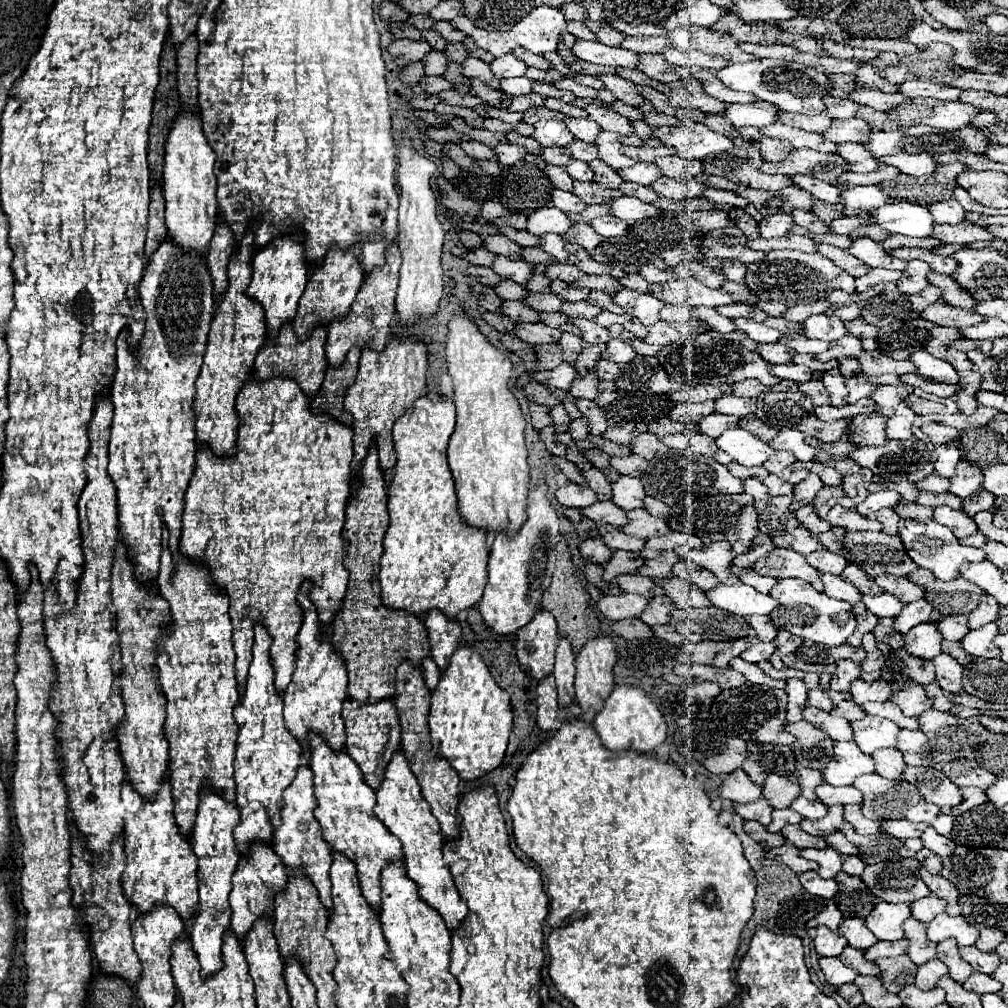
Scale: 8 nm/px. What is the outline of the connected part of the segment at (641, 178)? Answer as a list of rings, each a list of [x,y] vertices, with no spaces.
[[[637,162],[631,168],[619,170],[619,174],[621,174],[623,180],[635,182],[635,184],[643,184],[643,186],[651,186],[655,180],[659,180],[663,176],[659,166],[651,164],[651,162]]]

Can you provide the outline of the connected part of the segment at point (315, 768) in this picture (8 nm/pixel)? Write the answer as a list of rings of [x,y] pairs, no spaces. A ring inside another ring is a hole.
[[[309,732],[309,768],[313,772],[313,784],[315,784],[315,818],[321,824],[323,838],[329,842],[333,850],[341,850],[345,856],[349,856],[357,864],[359,882],[363,896],[369,900],[371,906],[379,908],[381,904],[381,884],[379,874],[381,868],[391,860],[401,860],[401,842],[395,834],[389,832],[389,828],[375,816],[373,804],[375,804],[375,792],[369,784],[365,784],[363,772],[359,772],[359,766],[355,760],[347,754],[347,750],[333,750],[327,746],[325,738],[319,734]]]

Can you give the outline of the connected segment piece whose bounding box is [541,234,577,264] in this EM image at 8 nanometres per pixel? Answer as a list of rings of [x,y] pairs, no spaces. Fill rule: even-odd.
[[[545,234],[543,236],[543,242],[541,242],[541,248],[545,252],[549,252],[551,256],[555,256],[557,262],[565,262],[565,264],[577,264],[577,256],[573,256],[571,252],[565,250],[567,242],[561,234]]]

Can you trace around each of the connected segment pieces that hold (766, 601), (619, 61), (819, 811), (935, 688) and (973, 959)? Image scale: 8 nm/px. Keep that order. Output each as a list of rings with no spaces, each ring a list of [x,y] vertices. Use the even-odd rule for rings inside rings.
[[[719,584],[717,588],[707,592],[707,598],[711,600],[713,606],[743,618],[749,618],[753,614],[771,614],[781,606],[779,600],[775,600],[773,596],[761,594],[753,586],[745,584],[735,584],[735,586]]]
[[[597,40],[593,42],[577,42],[573,46],[573,52],[579,60],[593,62],[593,64],[603,64],[603,66],[613,66],[613,68],[637,68],[639,66],[639,54],[625,50],[625,48],[615,48],[615,46],[605,46]]]
[[[799,796],[797,800],[793,800],[791,808],[795,812],[799,812],[803,818],[809,818],[809,820],[819,820],[819,818],[823,818],[827,814],[827,806],[823,802],[819,802],[819,800],[811,802],[811,800],[803,798],[803,796]]]
[[[937,682],[925,686],[925,690],[929,690],[929,696],[931,696],[931,700],[933,700],[933,708],[937,708],[937,710],[945,710],[945,712],[953,708],[953,702],[949,700],[949,694],[947,694]]]
[[[967,946],[967,948],[961,948],[959,952],[963,960],[967,960],[977,972],[983,972],[983,974],[993,974],[1001,962],[997,952],[987,954],[987,952],[981,952],[977,946]]]

